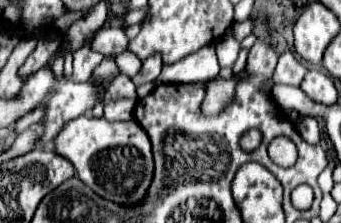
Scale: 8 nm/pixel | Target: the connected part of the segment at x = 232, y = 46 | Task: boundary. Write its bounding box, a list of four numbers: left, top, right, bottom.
[218,34,240,66]

